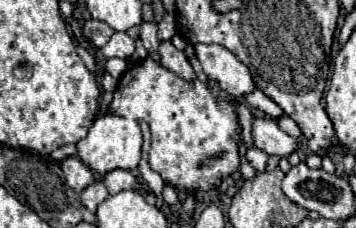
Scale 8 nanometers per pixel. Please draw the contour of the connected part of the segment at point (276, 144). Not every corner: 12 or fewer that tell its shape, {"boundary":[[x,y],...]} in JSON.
{"boundary":[[253,117],[253,143],[269,155],[289,157],[297,141],[269,117]]}

